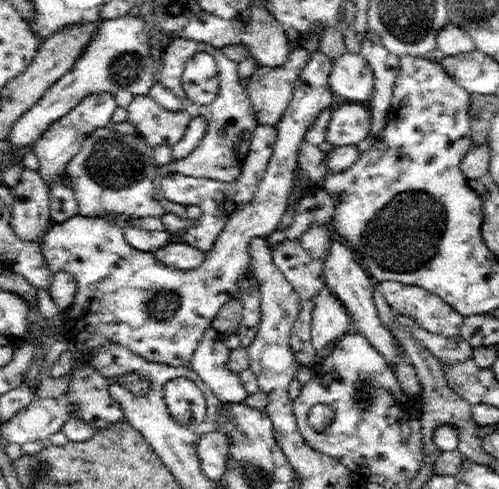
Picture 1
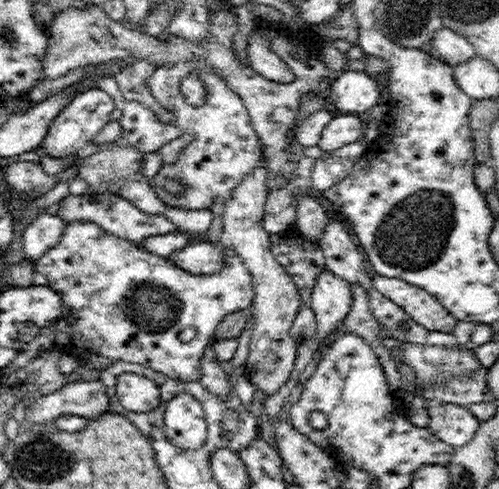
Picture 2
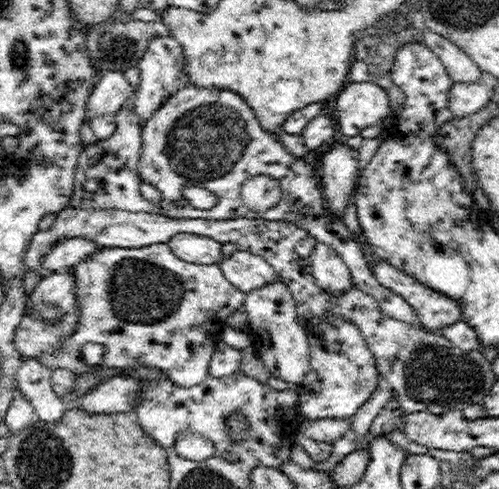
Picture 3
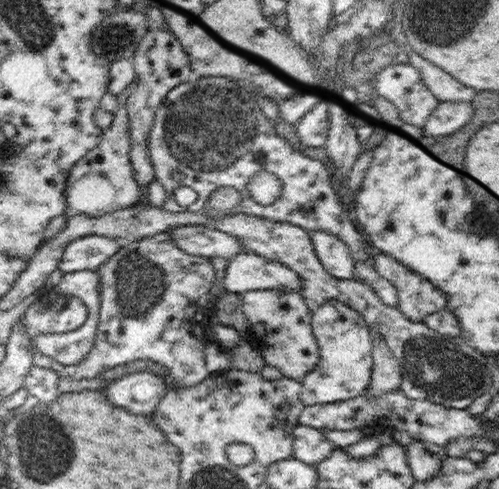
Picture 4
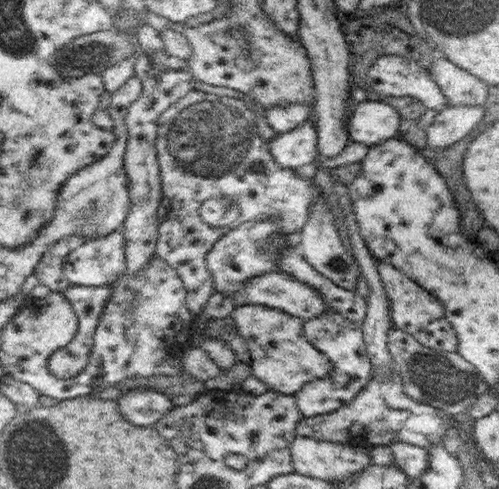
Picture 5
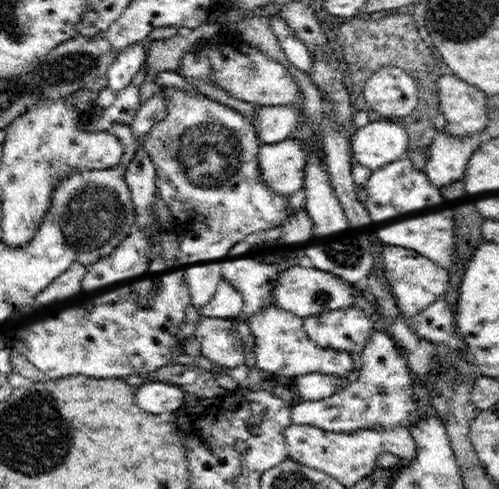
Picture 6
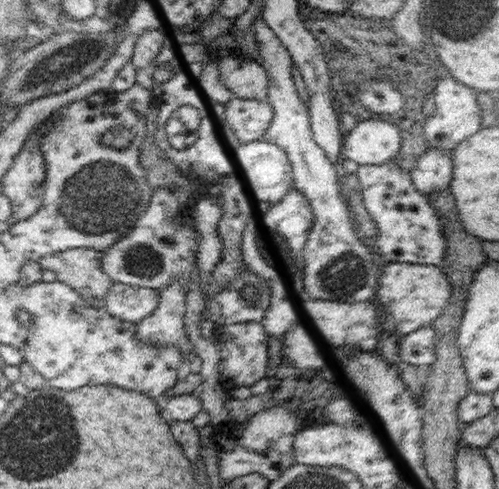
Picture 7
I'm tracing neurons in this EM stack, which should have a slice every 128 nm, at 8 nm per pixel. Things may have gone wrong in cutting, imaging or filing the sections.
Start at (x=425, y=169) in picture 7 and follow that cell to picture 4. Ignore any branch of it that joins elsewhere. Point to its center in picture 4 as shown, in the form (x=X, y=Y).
(x=452, y=115)

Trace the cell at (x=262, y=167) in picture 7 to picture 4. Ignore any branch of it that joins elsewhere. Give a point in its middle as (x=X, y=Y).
(x=313, y=128)

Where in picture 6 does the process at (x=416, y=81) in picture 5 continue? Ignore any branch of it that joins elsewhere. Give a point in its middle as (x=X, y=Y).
(x=393, y=93)

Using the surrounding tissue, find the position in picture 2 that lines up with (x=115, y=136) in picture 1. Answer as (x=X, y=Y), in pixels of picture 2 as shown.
(x=114, y=135)

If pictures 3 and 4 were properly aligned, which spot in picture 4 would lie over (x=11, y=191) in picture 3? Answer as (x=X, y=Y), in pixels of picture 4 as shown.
(x=14, y=187)

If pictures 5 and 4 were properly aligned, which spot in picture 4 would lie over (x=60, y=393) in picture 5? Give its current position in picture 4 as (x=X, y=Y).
(x=67, y=381)

